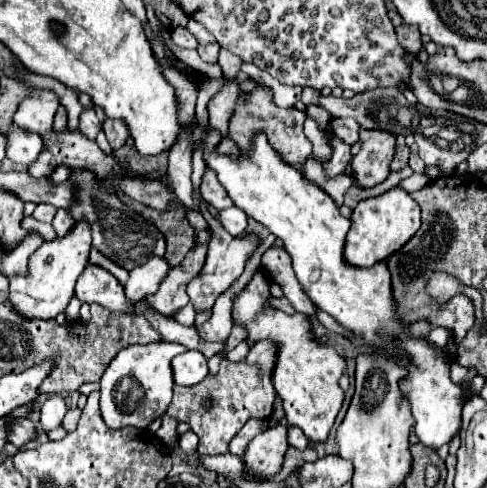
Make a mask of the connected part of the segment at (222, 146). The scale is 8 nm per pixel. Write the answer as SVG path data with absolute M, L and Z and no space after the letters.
M226 136L224 140L220 140L220 144L218 144L216 150L218 150L218 154L226 154L226 156L234 156L234 158L238 158L238 154L240 154L240 152L238 152L240 148L238 148L236 142L230 140L228 136Z

